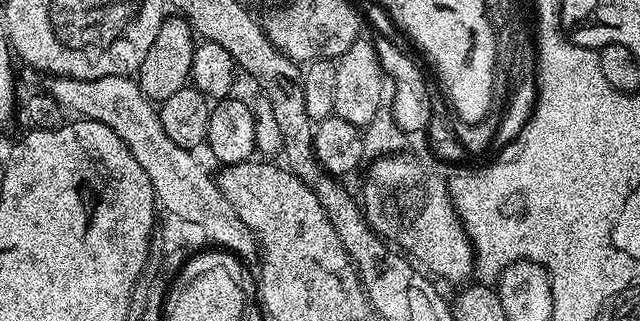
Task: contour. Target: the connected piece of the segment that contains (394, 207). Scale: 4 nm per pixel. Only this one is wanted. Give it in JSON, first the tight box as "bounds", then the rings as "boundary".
{"bounds":[363,156,475,282],"boundary":[[[384,156],[370,164],[373,166],[365,181],[363,200],[365,220],[379,236],[404,251],[414,262],[425,261],[424,268],[434,278],[464,282],[464,277],[474,272],[475,254],[449,197],[446,178],[420,165],[415,158],[403,156]]]}

